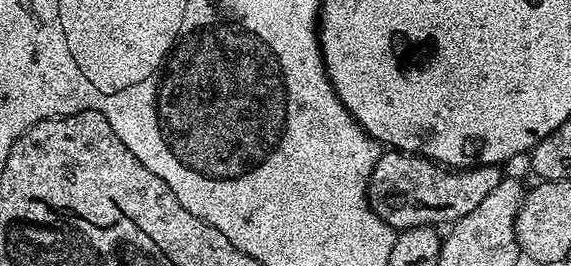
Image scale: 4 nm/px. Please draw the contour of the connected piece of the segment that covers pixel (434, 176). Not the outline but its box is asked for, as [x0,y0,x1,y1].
[368,149,500,231]

